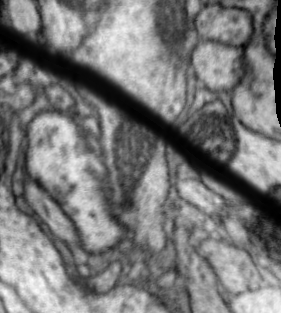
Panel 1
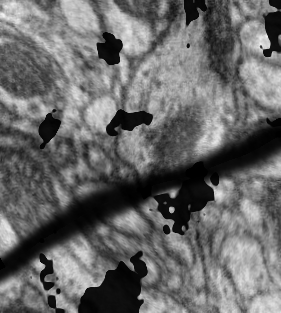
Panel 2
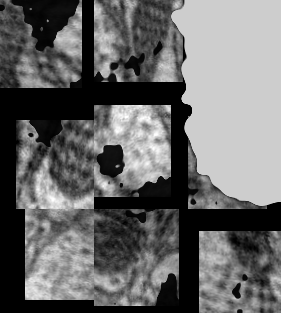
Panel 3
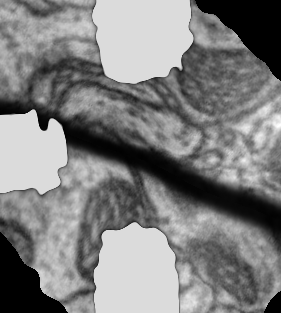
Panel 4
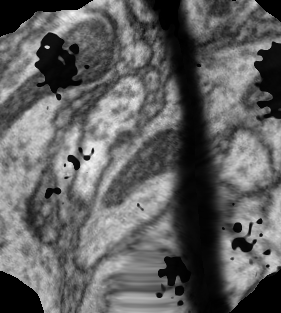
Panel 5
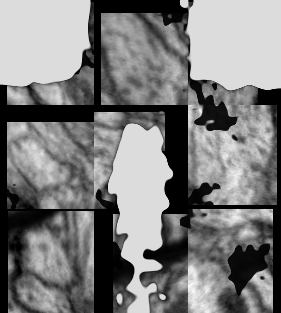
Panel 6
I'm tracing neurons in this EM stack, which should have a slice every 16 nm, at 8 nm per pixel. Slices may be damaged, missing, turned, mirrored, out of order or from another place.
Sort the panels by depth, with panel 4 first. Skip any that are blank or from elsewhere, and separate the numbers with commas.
4, 2, 1, 3, 6, 5

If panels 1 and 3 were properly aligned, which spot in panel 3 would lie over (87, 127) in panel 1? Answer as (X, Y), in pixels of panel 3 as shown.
(113, 6)

